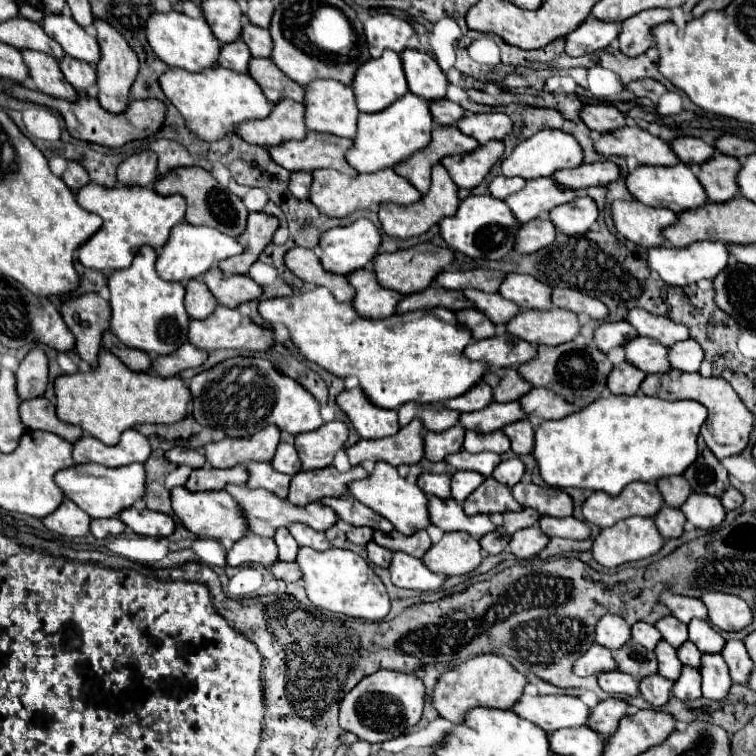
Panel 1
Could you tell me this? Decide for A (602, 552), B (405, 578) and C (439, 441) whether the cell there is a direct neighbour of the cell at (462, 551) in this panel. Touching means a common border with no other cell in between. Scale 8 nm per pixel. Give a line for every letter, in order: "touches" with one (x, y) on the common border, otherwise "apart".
A: apart
B: touches (432, 570)
C: apart

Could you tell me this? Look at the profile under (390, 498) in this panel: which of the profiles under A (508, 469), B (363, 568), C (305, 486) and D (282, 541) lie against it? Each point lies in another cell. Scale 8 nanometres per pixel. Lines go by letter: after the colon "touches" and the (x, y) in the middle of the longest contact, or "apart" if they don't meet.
A: apart
B: apart
C: touches (356, 480)
D: apart

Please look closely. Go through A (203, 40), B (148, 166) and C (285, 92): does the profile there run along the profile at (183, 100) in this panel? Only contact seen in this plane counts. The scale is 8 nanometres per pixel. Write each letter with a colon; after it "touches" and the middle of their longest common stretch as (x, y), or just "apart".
A: touches (190, 70)
B: apart
C: touches (259, 87)

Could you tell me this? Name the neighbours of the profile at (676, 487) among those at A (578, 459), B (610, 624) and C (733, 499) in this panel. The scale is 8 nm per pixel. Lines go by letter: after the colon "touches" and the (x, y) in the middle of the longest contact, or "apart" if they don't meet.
A: touches (668, 476)
B: apart
C: apart

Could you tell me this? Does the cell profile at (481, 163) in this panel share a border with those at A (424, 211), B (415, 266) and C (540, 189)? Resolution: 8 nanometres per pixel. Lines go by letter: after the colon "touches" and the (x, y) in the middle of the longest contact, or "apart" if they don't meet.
A: touches (449, 175)
B: apart
C: apart

